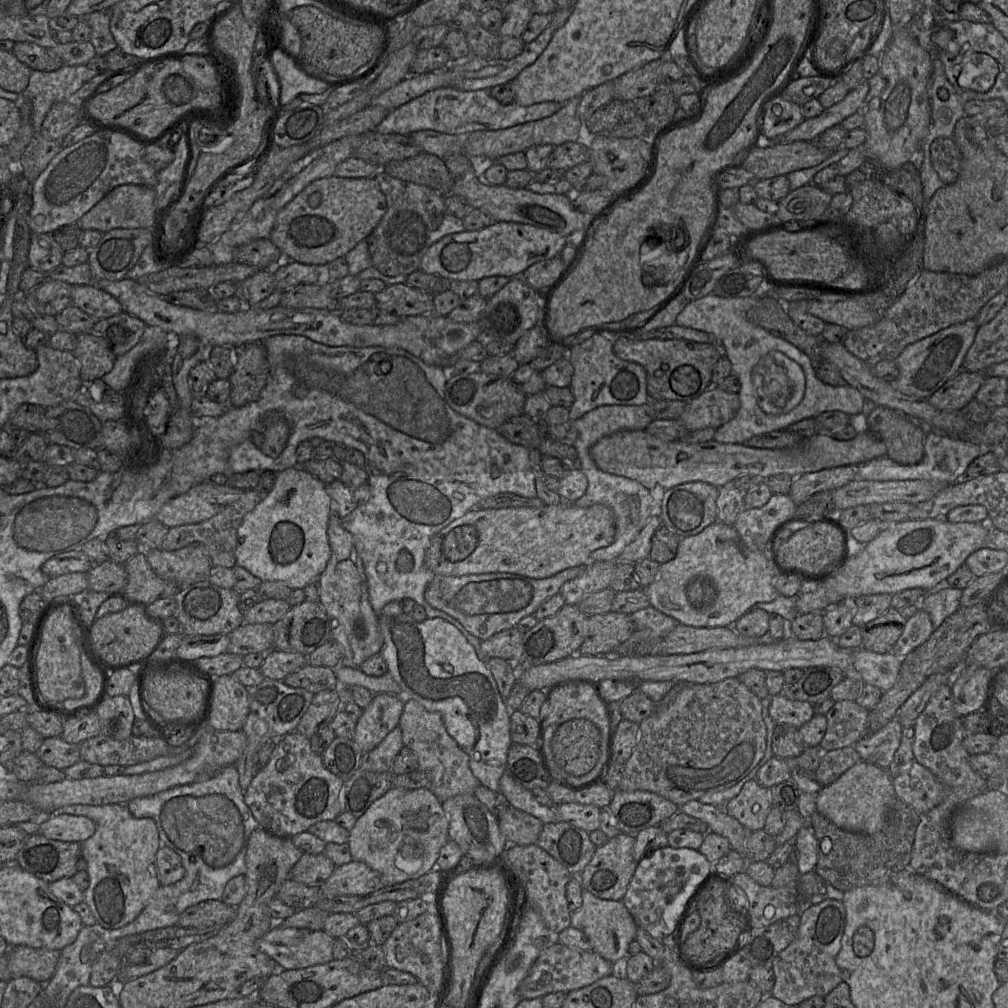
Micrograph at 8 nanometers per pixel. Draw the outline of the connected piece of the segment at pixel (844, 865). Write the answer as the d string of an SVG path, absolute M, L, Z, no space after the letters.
M897 799L888 813L884 827L877 833L864 834L841 829L815 812L810 818L818 853L814 872L826 883L843 892L857 887L886 883L891 876L910 869L919 816L914 808Z

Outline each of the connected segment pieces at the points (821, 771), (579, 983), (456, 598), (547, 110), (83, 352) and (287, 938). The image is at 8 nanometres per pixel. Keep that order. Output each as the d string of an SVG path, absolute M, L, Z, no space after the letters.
M854 746L823 752L816 778L823 787L828 786L859 761L861 757Z
M556 943L543 950L534 961L529 973L518 986L518 995L521 1001L542 998L544 995L554 992L568 993L611 975L617 971L617 967L592 950L581 950Z
M586 565L571 567L543 579L512 573L435 575L425 589L424 598L430 606L453 617L482 641L515 627L522 618L532 615L543 602L559 593L565 582L579 576L585 568Z
M439 87L389 111L376 130L381 134L401 135L433 130L462 137L476 131L506 129L525 122L541 120L557 112L564 104L540 102L522 106L514 101L510 104L502 104L491 96L489 90L465 91L454 87Z
M92 332L77 335L73 354L79 361L82 381L101 379L114 368L117 358L106 340Z
M274 926L257 941L257 948L276 961L280 969L301 969L333 960L335 938L323 930Z

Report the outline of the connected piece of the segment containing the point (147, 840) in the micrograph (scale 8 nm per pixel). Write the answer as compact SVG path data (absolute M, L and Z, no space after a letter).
M74 804L64 806L59 812L85 816L96 824L95 833L81 843L81 856L87 863L89 876L83 902L90 908L97 924L117 929L132 922L161 885L156 871L160 840L155 821L134 817L126 804Z

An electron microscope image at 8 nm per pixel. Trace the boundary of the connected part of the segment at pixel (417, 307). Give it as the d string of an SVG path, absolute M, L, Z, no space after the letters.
M406 283L388 285L374 295L375 309L384 313L401 318L434 313L434 296Z

